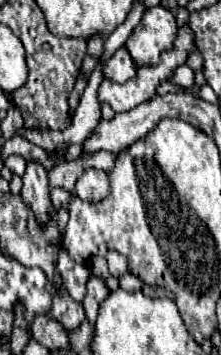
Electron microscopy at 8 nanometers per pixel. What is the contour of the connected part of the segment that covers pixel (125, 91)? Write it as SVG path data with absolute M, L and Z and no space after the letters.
M183 24L179 30L177 30L177 40L173 42L173 48L169 52L163 52L161 58L159 58L159 64L157 66L145 66L145 68L139 68L137 70L137 76L133 80L127 80L125 84L117 84L117 82L111 82L111 80L103 80L99 90L97 90L97 96L99 96L99 102L107 102L115 112L129 112L133 110L137 104L143 104L145 100L151 100L155 96L155 90L161 82L167 82L171 80L173 72L187 62L187 56L191 52L195 52L197 46L195 46L195 40L193 40L193 30L189 28L189 24Z

